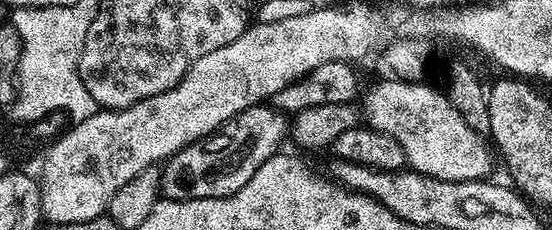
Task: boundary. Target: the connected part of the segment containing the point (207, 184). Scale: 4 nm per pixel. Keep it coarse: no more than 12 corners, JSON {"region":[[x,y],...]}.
{"region":[[246,108],[163,163],[163,197],[230,196],[276,155],[290,118]]}

